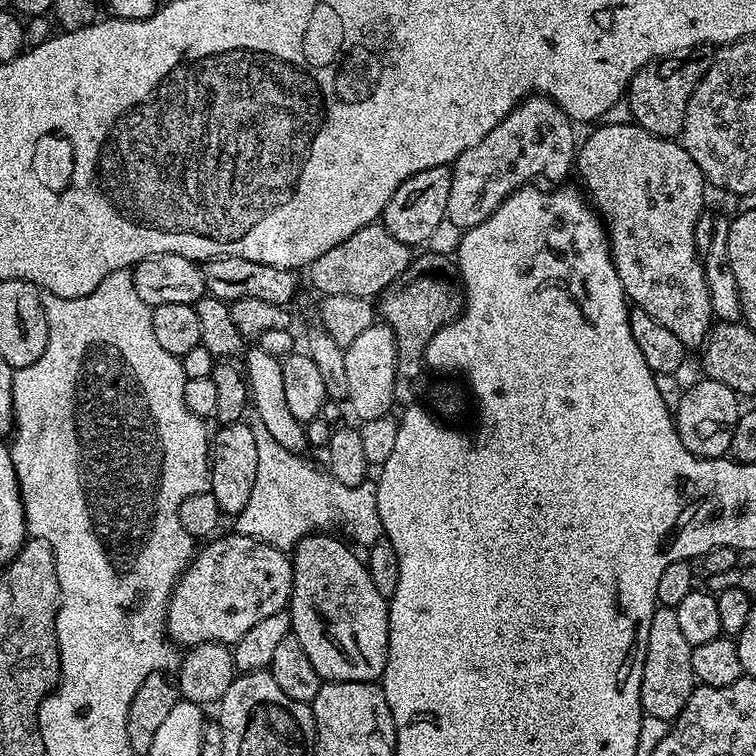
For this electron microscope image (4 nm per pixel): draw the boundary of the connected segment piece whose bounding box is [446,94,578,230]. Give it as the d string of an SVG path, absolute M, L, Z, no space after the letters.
M533 94L521 100L517 108L512 108L510 114L506 114L506 118L502 118L502 122L498 122L498 126L494 126L494 130L490 130L486 138L482 138L482 142L470 146L470 150L462 153L450 166L452 177L450 198L446 198L447 223L452 223L454 227L460 228L459 230L473 228L478 226L478 222L486 222L486 218L490 218L490 214L494 214L494 210L502 206L502 202L511 192L533 182L544 182L540 180L567 181L564 179L568 172L570 176L573 171L578 151L578 136L576 140L576 132L572 128L575 128L574 121L548 97Z

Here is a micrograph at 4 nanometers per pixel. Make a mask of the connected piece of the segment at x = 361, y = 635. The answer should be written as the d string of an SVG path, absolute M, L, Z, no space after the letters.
M313 534L302 538L291 549L291 635L296 636L298 642L302 642L302 650L306 650L314 670L318 670L318 674L325 681L376 682L383 677L388 661L388 600L378 594L378 590L374 590L374 582L370 582L365 561L361 557L359 560L351 552L353 549L345 544L335 540L332 534Z

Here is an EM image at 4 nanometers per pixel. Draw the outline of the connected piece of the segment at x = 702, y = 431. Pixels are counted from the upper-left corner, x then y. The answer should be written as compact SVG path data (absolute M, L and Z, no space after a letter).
M700 378L693 388L685 387L680 397L680 404L674 410L674 423L679 443L686 446L688 452L701 458L720 458L728 452L730 438L734 434L734 422L738 422L742 411L741 401L734 390L717 380Z

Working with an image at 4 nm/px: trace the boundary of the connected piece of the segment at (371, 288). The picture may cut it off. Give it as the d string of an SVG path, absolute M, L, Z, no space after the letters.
M383 223L367 224L362 226L362 230L350 234L346 242L338 242L334 250L326 250L326 254L314 258L314 262L307 265L306 273L321 297L350 294L376 298L414 259L413 253L408 252L411 252L409 245L398 242L394 234L385 230Z

